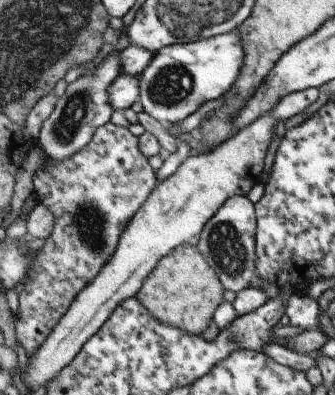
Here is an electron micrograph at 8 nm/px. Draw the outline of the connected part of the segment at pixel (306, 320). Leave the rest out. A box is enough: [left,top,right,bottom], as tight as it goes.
[284,293,319,328]

